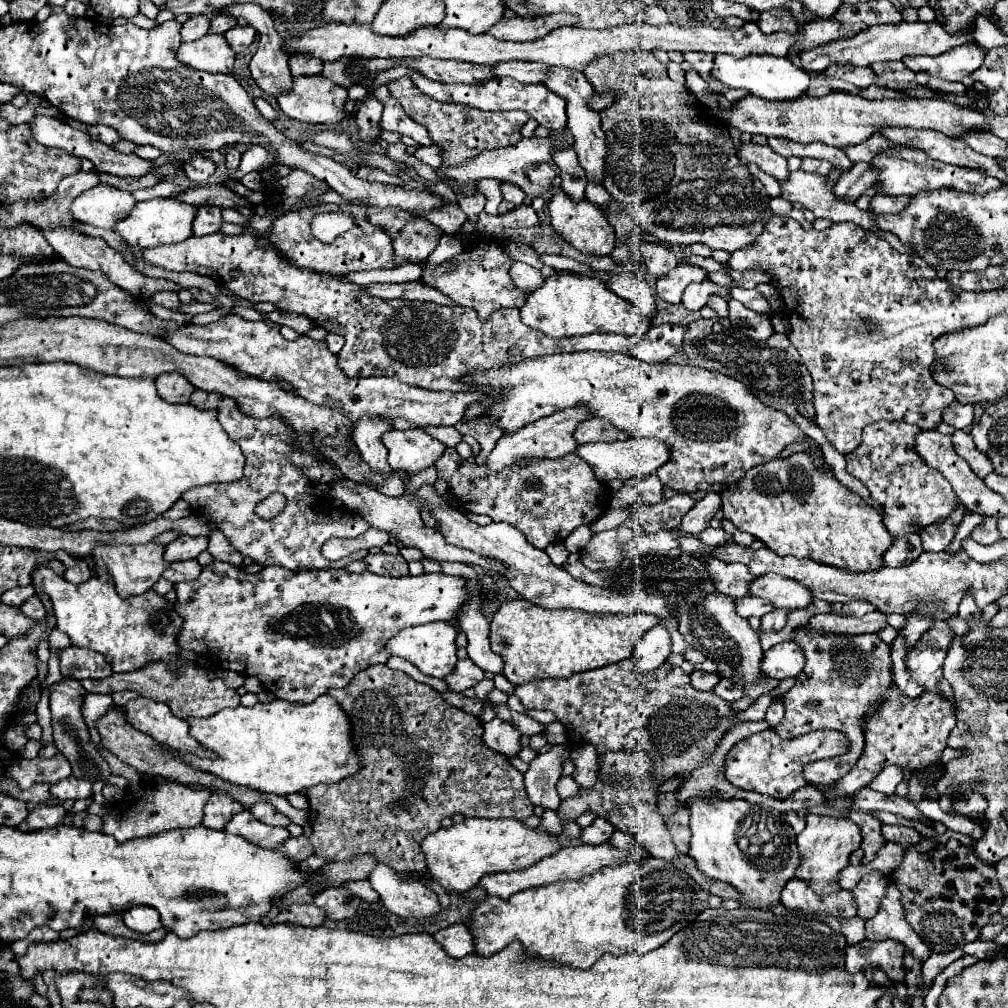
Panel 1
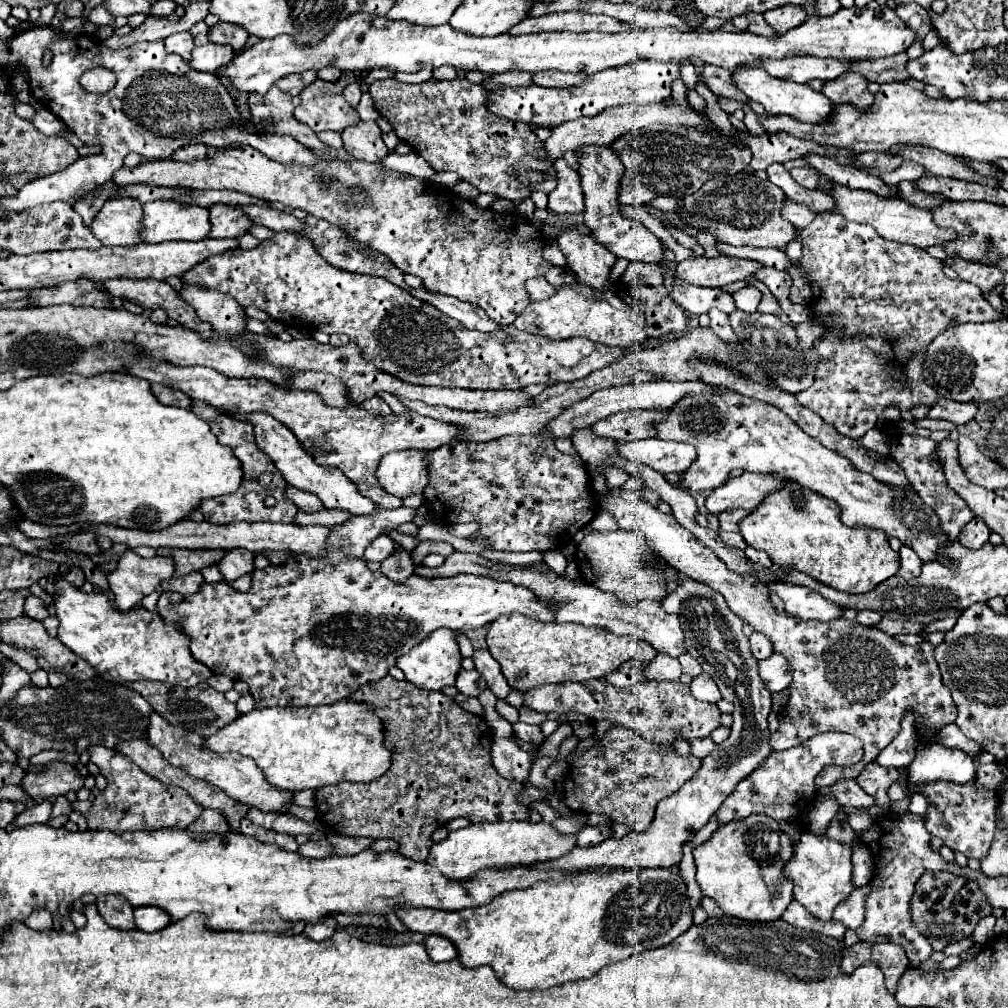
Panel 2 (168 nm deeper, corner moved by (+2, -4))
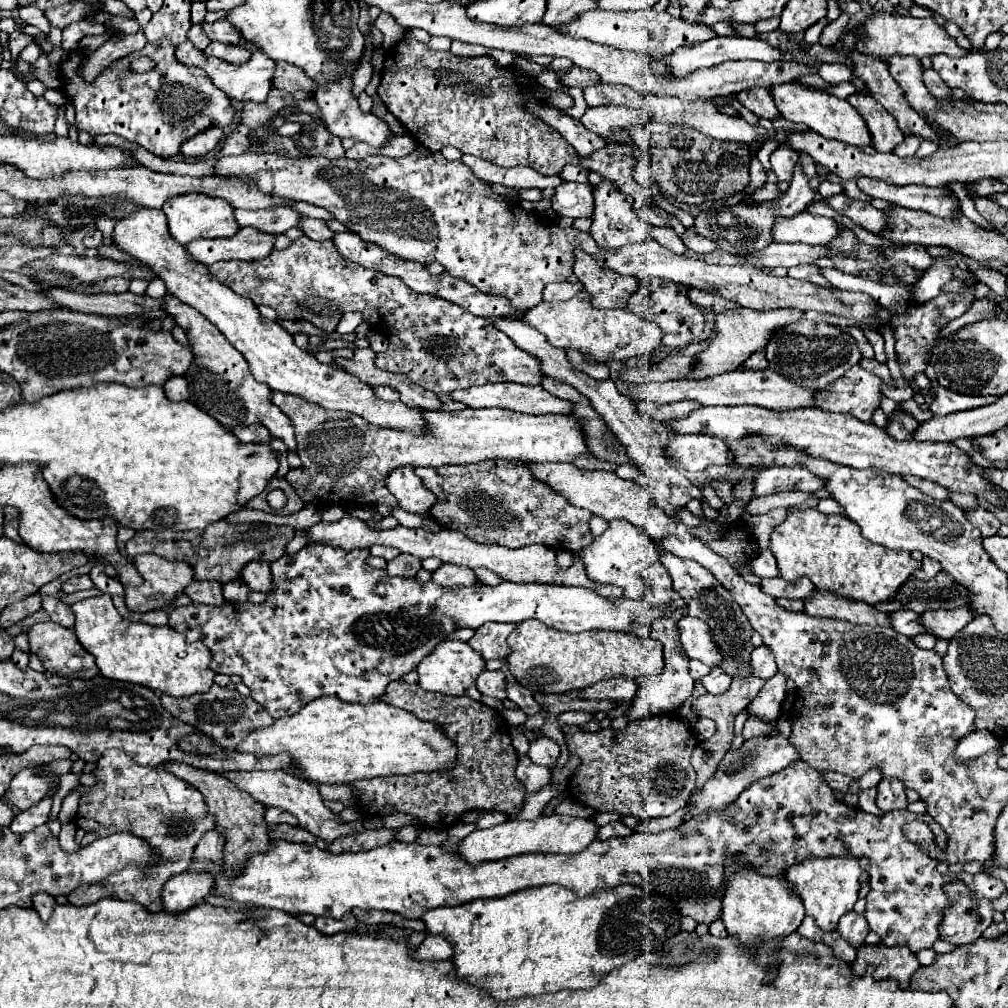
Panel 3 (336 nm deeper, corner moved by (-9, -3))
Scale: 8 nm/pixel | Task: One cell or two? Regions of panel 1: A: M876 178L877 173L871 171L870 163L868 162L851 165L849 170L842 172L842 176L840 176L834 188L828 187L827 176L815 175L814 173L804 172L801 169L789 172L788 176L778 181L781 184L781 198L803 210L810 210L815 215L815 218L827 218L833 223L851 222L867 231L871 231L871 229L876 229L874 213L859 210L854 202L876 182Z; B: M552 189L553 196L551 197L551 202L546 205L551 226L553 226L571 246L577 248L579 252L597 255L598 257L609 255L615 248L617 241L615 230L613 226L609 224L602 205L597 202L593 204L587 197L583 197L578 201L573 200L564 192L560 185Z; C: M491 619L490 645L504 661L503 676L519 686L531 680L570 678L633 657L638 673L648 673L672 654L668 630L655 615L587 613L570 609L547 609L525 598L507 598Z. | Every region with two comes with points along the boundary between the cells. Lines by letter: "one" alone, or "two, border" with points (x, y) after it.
A: two, border (833, 188), (833, 192), (839, 198), (853, 203)
B: one
C: two, border (659, 624), (655, 624), (638, 641), (630, 653), (631, 656)

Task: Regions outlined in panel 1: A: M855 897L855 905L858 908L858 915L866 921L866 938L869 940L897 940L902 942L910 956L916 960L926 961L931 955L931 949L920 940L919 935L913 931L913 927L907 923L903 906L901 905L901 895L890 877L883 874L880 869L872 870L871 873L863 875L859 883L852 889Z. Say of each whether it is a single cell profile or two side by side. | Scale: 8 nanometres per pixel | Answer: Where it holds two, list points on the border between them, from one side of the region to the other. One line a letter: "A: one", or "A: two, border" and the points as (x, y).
A: two, border (890, 883), (878, 906), (878, 910), (865, 920)

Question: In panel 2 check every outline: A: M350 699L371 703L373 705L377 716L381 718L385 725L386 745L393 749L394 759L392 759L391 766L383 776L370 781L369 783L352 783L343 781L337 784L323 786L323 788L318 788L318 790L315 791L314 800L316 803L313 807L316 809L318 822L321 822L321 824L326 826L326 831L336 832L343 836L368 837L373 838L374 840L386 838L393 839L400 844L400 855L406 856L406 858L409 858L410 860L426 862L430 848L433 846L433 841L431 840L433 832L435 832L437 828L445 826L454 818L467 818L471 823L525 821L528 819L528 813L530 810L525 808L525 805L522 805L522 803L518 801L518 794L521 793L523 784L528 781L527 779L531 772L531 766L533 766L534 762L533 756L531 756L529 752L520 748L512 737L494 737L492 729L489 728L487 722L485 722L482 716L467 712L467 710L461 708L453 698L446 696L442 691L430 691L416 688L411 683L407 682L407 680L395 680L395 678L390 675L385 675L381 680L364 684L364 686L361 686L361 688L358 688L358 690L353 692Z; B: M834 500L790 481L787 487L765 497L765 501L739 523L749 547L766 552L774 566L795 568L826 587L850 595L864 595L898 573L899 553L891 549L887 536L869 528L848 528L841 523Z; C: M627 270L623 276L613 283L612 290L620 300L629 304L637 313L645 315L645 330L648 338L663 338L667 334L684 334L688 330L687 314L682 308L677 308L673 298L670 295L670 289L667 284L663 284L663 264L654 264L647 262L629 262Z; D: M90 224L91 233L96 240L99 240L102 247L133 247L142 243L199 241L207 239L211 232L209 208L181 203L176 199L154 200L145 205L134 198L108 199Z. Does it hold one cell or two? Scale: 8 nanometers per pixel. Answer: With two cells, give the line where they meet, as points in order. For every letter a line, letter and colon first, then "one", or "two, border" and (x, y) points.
A: two, border (493, 736), (489, 746), (492, 766), (503, 777), (513, 779), (522, 784)
B: one
C: one
D: two, border (143, 205), (140, 236), (144, 242)

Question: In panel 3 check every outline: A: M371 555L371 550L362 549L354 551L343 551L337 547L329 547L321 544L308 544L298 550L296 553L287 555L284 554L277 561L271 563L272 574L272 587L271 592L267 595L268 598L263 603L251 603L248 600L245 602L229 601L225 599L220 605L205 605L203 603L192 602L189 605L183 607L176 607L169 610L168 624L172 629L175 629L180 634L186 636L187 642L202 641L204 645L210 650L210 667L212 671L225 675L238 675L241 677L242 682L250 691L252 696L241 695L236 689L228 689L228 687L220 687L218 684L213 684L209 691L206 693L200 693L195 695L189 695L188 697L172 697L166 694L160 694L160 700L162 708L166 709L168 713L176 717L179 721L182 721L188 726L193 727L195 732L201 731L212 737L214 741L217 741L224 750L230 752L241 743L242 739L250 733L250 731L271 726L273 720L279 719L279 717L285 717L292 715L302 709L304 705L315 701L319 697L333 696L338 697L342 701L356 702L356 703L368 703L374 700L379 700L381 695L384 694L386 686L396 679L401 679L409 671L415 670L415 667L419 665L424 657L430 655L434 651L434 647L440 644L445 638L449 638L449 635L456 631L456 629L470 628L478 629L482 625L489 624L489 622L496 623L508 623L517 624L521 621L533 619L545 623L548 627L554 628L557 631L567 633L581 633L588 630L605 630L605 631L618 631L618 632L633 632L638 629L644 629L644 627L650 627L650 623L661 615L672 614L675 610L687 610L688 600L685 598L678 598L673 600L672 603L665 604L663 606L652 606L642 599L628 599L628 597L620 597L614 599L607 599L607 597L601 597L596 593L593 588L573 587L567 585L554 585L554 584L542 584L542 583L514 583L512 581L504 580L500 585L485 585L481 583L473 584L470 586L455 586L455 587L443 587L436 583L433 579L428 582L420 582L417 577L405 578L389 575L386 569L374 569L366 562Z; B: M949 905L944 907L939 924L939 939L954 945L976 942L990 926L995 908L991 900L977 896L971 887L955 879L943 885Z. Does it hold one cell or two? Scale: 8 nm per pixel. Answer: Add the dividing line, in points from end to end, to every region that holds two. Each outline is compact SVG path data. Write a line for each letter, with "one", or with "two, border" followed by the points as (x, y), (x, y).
A: two, border (251, 698), (256, 700), (273, 719)
B: one

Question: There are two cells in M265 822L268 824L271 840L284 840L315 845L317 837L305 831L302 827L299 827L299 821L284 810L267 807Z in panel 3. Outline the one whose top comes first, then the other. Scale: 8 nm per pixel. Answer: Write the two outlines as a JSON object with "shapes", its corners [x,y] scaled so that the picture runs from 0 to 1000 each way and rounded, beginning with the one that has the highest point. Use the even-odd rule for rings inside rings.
{"shapes":[[[[273,801],[264,802],[263,815],[266,817],[267,823],[273,822],[274,819],[279,817],[297,819],[297,814],[288,809],[288,807]]],[[[279,817],[274,819],[273,822],[267,823],[267,830],[269,833],[282,833],[306,838],[313,838],[314,833],[313,828],[303,824],[300,820],[286,817]]]]}

